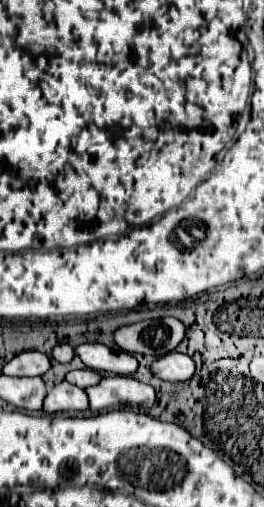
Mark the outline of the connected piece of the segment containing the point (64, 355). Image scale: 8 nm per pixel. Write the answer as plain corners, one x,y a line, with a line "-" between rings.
59,344
53,348
53,358
59,362
71,362
75,356
75,348
71,344

